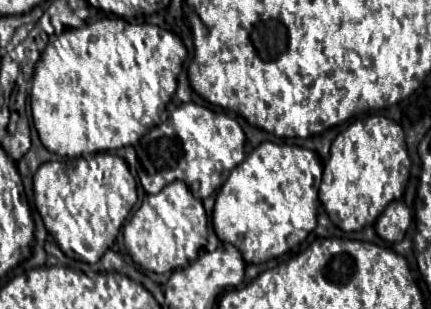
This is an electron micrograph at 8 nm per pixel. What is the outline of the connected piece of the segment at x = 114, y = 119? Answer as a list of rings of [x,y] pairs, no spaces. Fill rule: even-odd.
[[[105,18],[83,28],[65,28],[59,36],[53,34],[35,64],[29,96],[33,124],[41,144],[49,152],[65,158],[135,144],[143,134],[161,123],[160,114],[176,92],[177,77],[185,56],[187,48],[175,34],[153,24],[133,26],[123,18]]]

